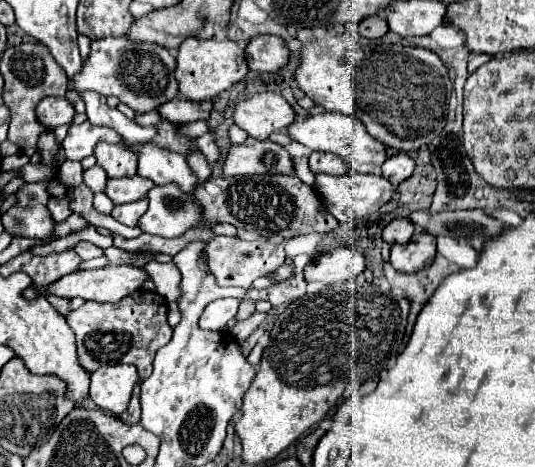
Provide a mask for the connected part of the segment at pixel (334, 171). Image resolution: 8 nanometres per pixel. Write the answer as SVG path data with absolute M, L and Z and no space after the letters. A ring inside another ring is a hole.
M312 152L310 154L310 170L312 172L326 172L326 174L332 174L332 176L342 176L348 172L348 164L342 162L338 156L334 154L318 154L318 152Z

